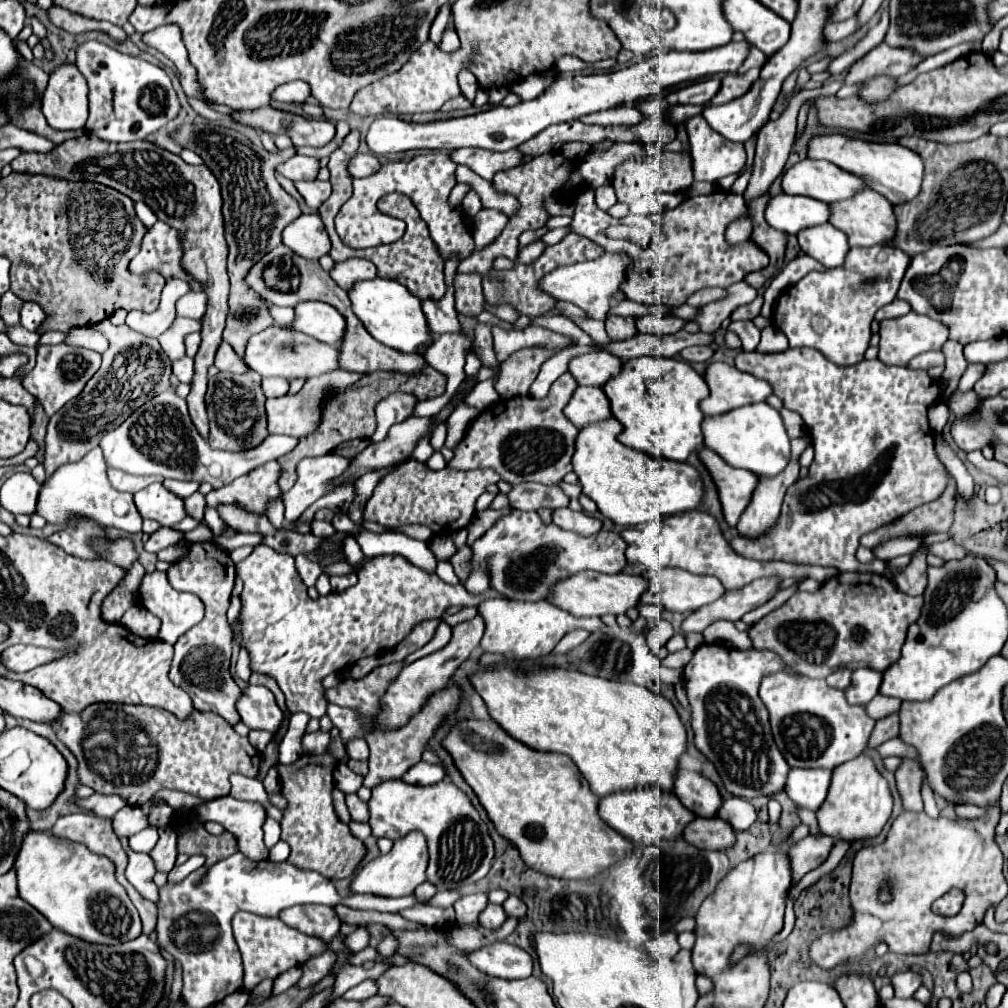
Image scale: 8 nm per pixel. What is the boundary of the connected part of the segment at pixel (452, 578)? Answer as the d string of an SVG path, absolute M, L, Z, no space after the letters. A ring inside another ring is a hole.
M439 561L436 567L437 575L446 583L455 585L460 580L454 572L454 568L449 561Z

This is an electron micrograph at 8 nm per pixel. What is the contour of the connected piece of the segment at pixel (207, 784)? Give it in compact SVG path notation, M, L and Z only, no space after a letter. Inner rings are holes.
M96 703L86 707L80 715L64 715L62 729L56 737L74 753L78 759L78 781L82 785L92 787L96 793L104 795L120 795L128 805L142 805L160 789L176 789L184 793L198 795L202 799L218 799L230 793L228 777L232 773L240 773L252 777L258 773L258 749L254 749L248 737L240 737L230 723L226 723L220 715L194 711L190 719L180 721L168 711L146 707L146 705L116 705L116 703ZM144 737L152 741L156 755L138 755L134 751L136 745L144 743Z

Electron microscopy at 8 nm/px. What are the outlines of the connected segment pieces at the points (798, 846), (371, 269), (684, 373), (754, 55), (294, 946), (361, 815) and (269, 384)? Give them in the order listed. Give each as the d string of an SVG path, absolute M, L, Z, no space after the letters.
M826 835L820 837L804 837L790 849L790 871L794 881L790 883L790 889L798 885L798 881L812 869L816 869L830 853L832 839Z
M352 257L350 261L336 263L334 269L330 271L330 275L342 289L350 289L352 283L358 279L372 279L376 275L376 267L372 261Z
M636 357L622 361L620 373L612 377L612 381L606 381L602 385L602 391L606 393L612 409L612 417L622 423L622 433L618 435L618 441L638 449L642 453L648 453L654 459L668 459L684 463L692 451L696 451L702 445L702 431L700 423L704 419L704 413L700 411L700 401L708 397L708 385L706 381L684 361L678 359L666 359L666 357Z
M750 47L750 57L746 57L746 61L742 63L742 69L738 69L738 73L746 73L746 69L750 69L750 67L760 67L760 65L764 65L764 61L766 61L766 55L760 49Z
M240 911L232 919L232 927L234 927L236 941L240 941L240 953L244 959L244 989L248 989L248 991L254 989L262 979L266 979L266 977L276 979L284 971L288 971L292 967L300 967L314 955L320 955L326 951L326 945L318 937L304 935L298 929L288 927L280 919L258 917L254 913Z
M348 795L346 797L346 805L348 805L348 811L352 815L352 821L358 821L358 823L366 823L370 813L368 813L368 805L362 803L358 799L358 795Z
M270 377L270 379L262 379L262 387L266 397L282 397L288 393L290 383L282 377Z

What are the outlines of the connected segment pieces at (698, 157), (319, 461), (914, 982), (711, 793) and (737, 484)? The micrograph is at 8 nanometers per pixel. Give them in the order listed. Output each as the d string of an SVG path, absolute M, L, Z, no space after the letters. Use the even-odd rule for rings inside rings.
M702 115L688 117L684 121L684 127L690 141L696 181L714 183L744 169L746 151L742 143L726 141L722 135L710 129Z
M322 455L314 459L302 459L298 465L298 481L288 492L283 493L282 501L286 507L286 521L298 519L316 499L330 493L334 487L328 481L342 475L350 459L340 459L338 455Z
M904 971L904 973L896 973L890 977L890 983L894 987L896 997L900 999L908 999L916 993L916 989L922 985L922 977L916 971Z
M678 771L678 777L674 777L674 795L698 817L714 817L722 805L716 785L694 771Z
M706 447L698 451L698 457L704 463L704 467L708 469L708 473L718 489L724 521L730 527L736 527L742 511L750 503L758 477L746 469L736 469L736 467L728 465L718 453L714 453Z

